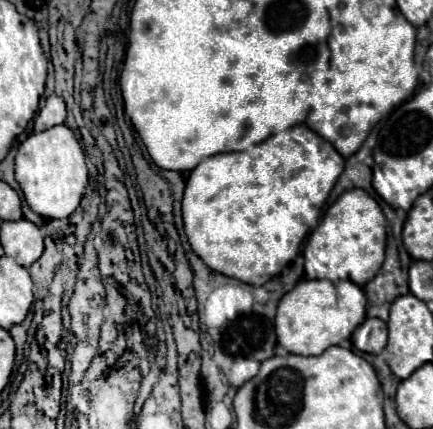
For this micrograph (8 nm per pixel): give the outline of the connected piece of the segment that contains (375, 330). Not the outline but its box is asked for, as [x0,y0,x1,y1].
[351,318,387,354]

